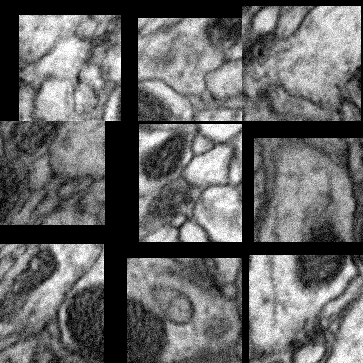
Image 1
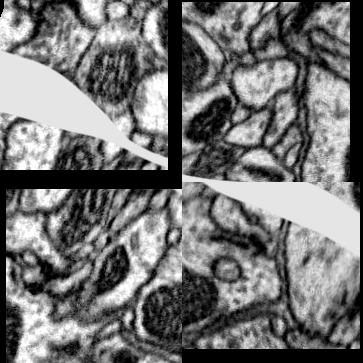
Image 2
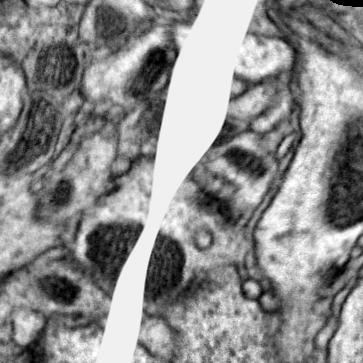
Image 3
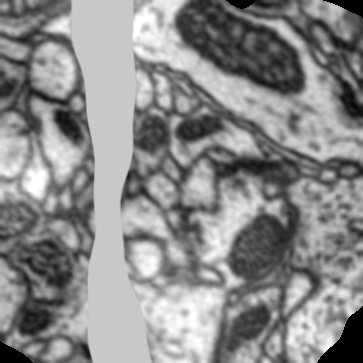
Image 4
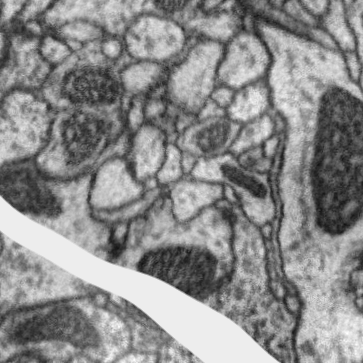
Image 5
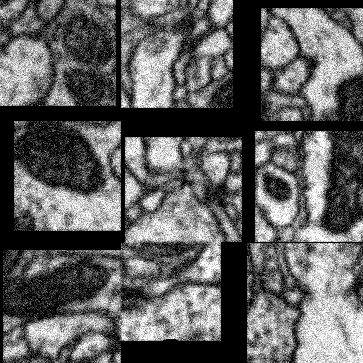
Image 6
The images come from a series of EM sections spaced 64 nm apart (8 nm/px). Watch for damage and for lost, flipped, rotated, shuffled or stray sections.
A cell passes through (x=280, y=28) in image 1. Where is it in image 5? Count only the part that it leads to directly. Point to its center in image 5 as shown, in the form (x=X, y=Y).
(x=314, y=0)

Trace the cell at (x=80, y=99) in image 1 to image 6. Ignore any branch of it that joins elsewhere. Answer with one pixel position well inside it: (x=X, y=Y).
(x=48, y=6)

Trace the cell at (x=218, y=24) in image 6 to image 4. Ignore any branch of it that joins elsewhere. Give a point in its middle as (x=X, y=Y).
(x=67, y=142)

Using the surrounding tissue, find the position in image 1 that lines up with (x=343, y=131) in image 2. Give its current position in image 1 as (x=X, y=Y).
(x=301, y=192)

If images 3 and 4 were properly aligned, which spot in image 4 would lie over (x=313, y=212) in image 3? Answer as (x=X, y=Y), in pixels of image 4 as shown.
(x=269, y=94)

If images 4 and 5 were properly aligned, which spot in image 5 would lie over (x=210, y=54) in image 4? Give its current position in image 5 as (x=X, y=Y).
(x=325, y=150)

